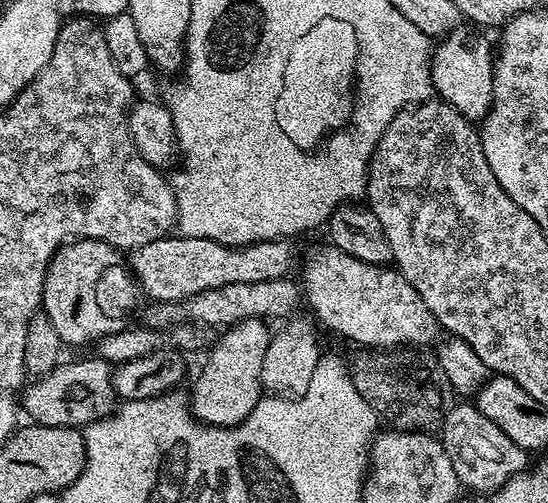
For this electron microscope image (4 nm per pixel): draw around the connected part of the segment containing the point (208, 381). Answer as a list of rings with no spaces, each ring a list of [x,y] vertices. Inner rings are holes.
[[[248,318],[228,327],[209,350],[201,375],[193,382],[191,409],[194,416],[208,426],[237,426],[255,408],[263,396],[261,373],[271,330],[259,318]]]

